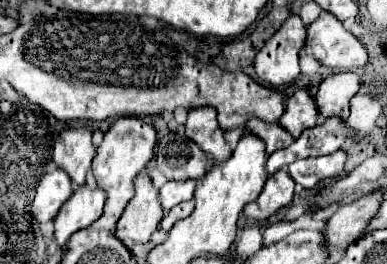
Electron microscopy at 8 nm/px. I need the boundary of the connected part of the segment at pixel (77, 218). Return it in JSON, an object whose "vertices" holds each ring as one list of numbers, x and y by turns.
{"vertices":[[99,186,77,188,55,218,55,238,59,246,63,246,77,230,91,226,91,222,103,214,103,204,105,192]]}

